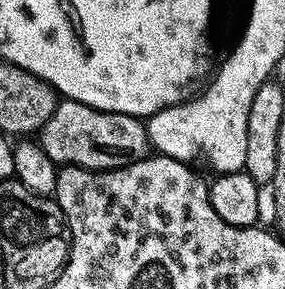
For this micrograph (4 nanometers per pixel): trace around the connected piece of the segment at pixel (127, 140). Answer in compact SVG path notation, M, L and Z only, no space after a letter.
M62 99L57 109L39 130L41 149L58 166L78 168L124 168L150 155L151 145L146 125L136 116L108 112L83 102Z

